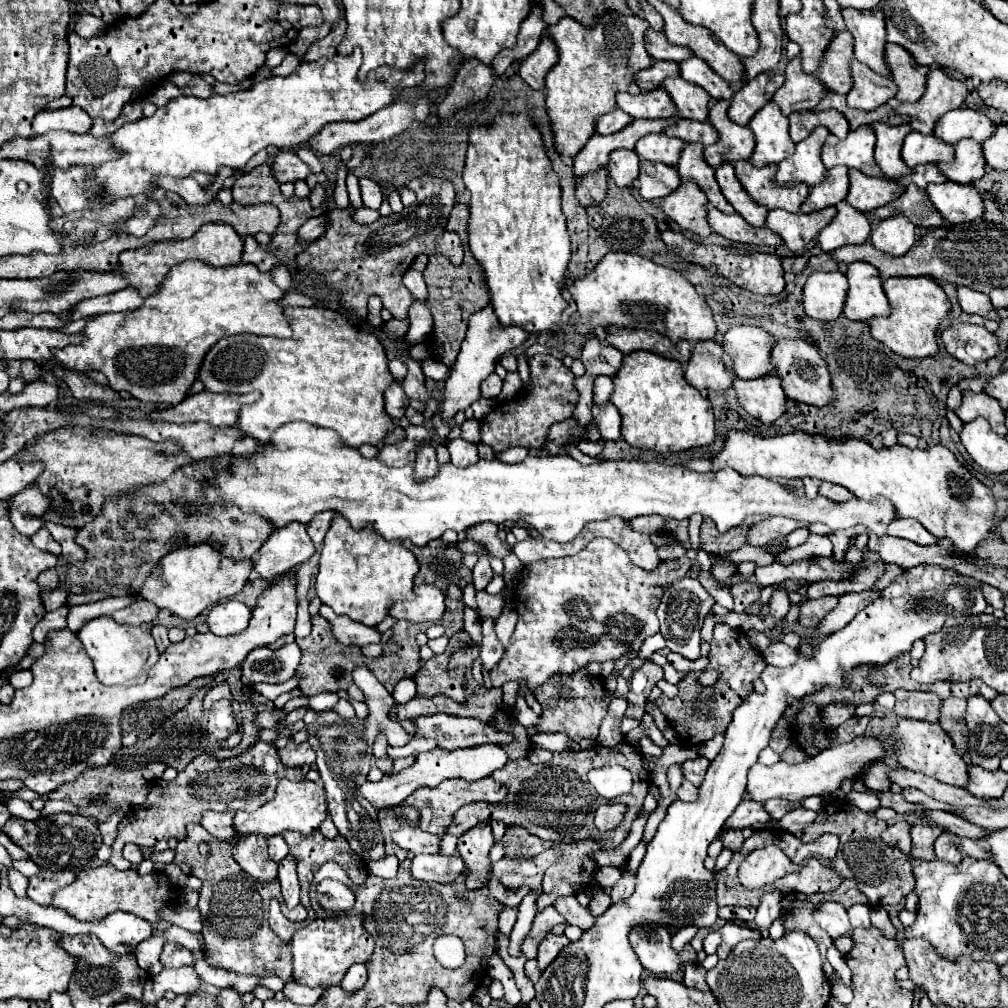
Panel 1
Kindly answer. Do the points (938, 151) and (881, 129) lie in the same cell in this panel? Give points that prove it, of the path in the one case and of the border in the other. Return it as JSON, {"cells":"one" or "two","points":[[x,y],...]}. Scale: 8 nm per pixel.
{"cells":"two","points":[[913,129],[906,136],[901,153],[904,162],[910,168],[913,169]]}

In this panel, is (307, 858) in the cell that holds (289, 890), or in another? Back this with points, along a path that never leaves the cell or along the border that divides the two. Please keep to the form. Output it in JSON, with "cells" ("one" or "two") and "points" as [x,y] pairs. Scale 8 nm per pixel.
{"cells":"two","points":[[289,855],[295,855],[295,857],[297,857],[297,875],[299,878],[300,902]]}

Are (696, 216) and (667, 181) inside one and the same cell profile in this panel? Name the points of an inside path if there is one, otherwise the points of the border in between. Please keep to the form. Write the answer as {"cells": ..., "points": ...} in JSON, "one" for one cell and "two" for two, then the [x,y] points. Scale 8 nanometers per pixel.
{"cells":"two","points":[[658,202],[660,202],[662,198],[668,196],[668,194],[675,192],[680,187],[680,184],[682,184],[683,180]]}

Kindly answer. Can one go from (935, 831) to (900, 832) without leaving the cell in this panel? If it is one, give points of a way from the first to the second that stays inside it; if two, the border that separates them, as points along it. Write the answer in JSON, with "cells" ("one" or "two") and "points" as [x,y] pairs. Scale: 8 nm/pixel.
{"cells":"two","points":[[911,825],[911,857]]}

